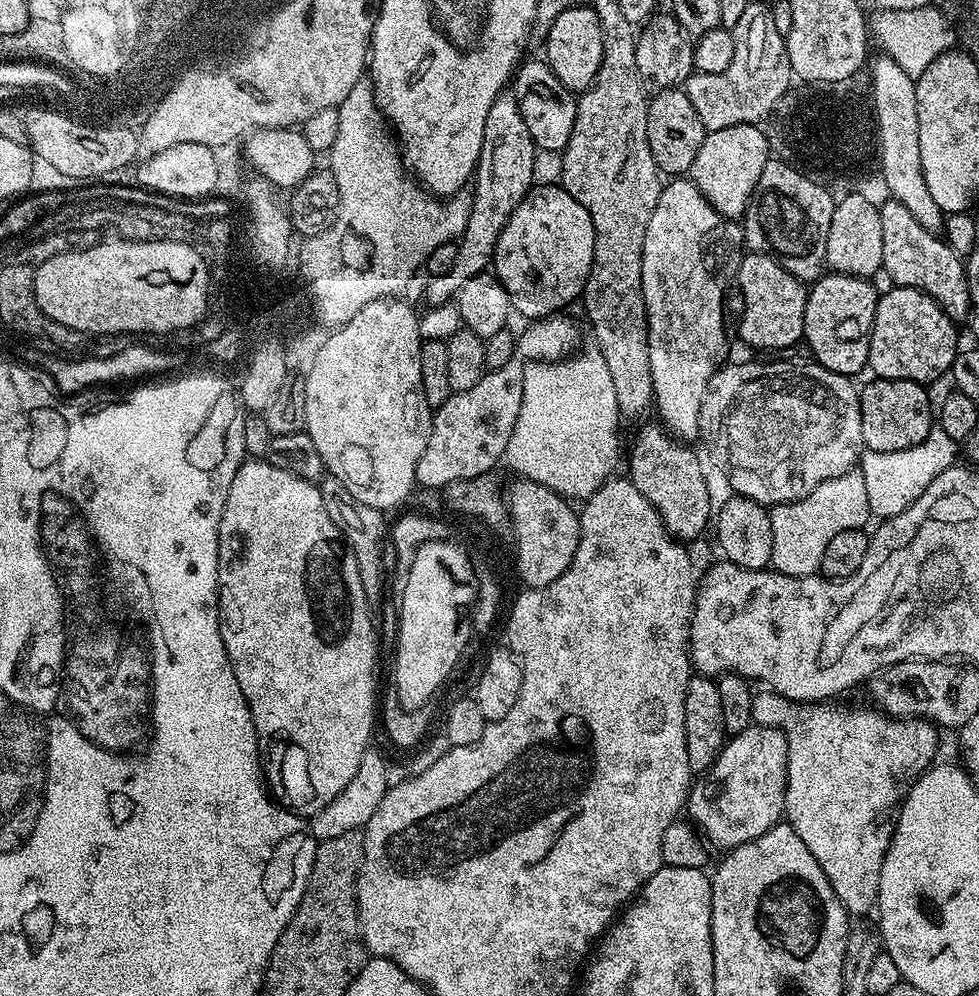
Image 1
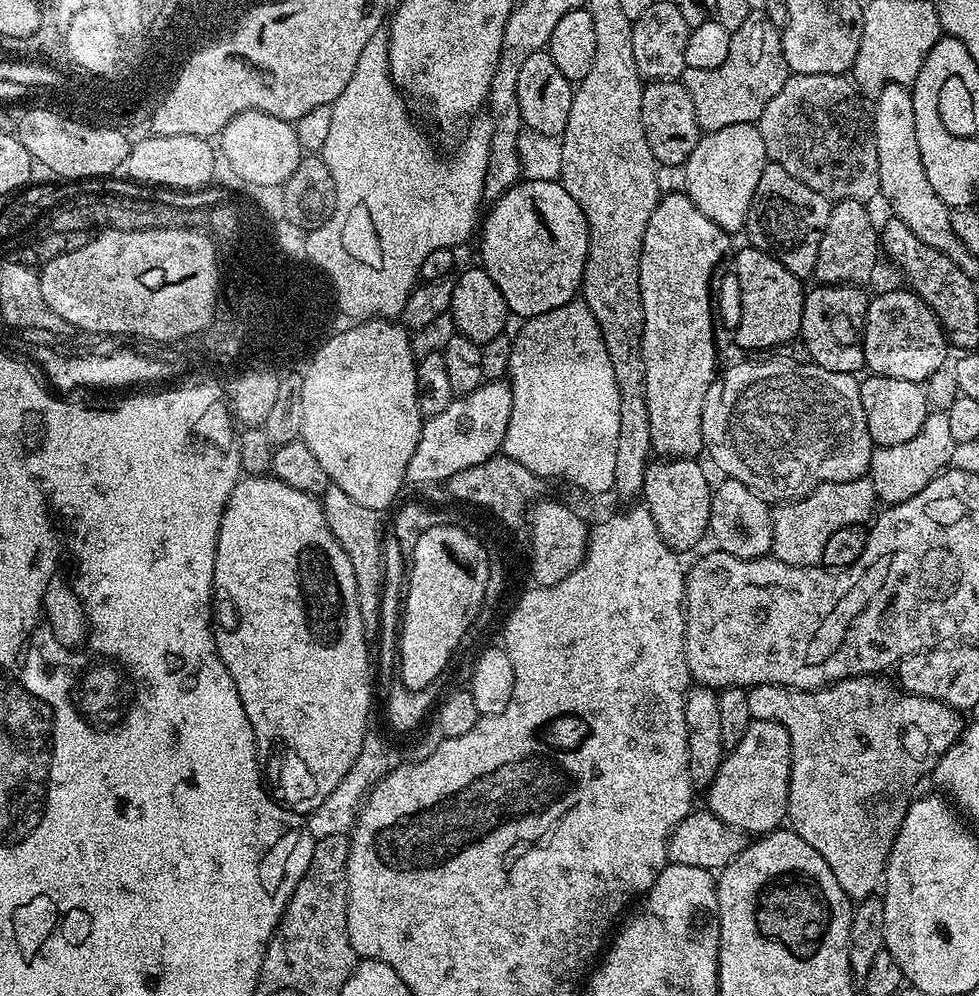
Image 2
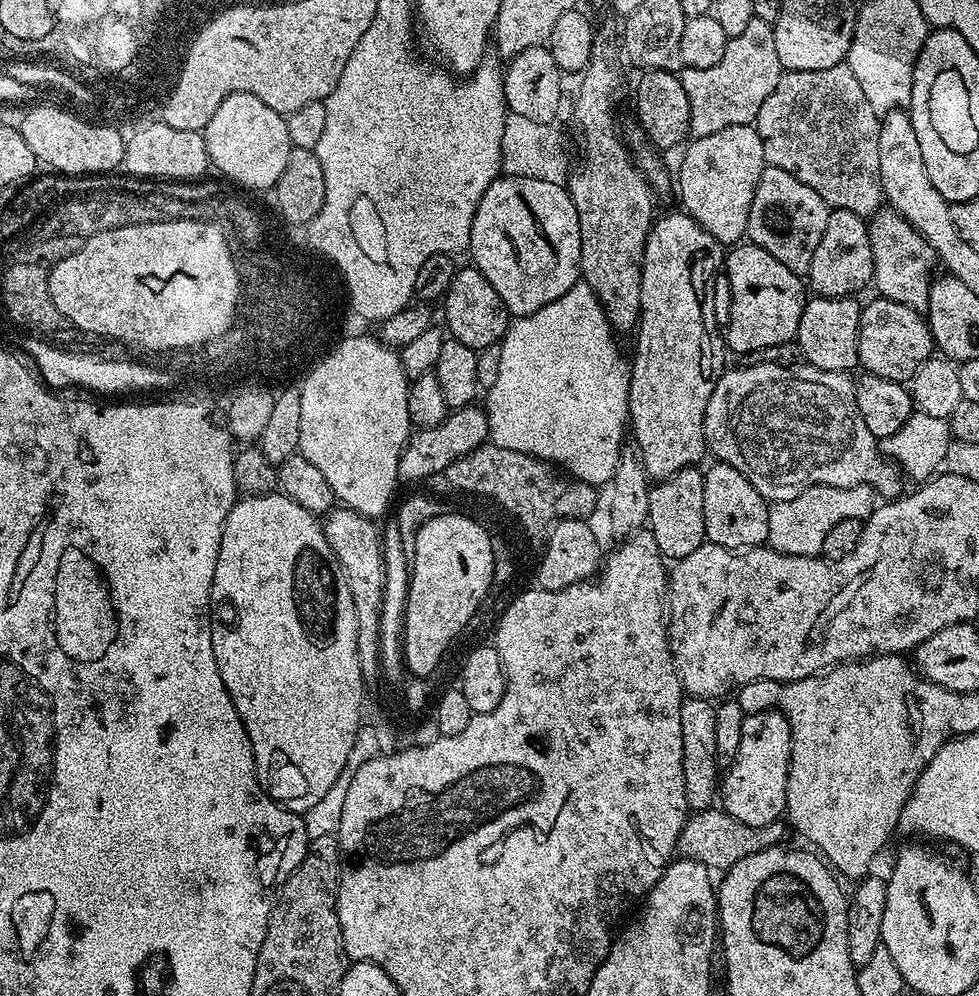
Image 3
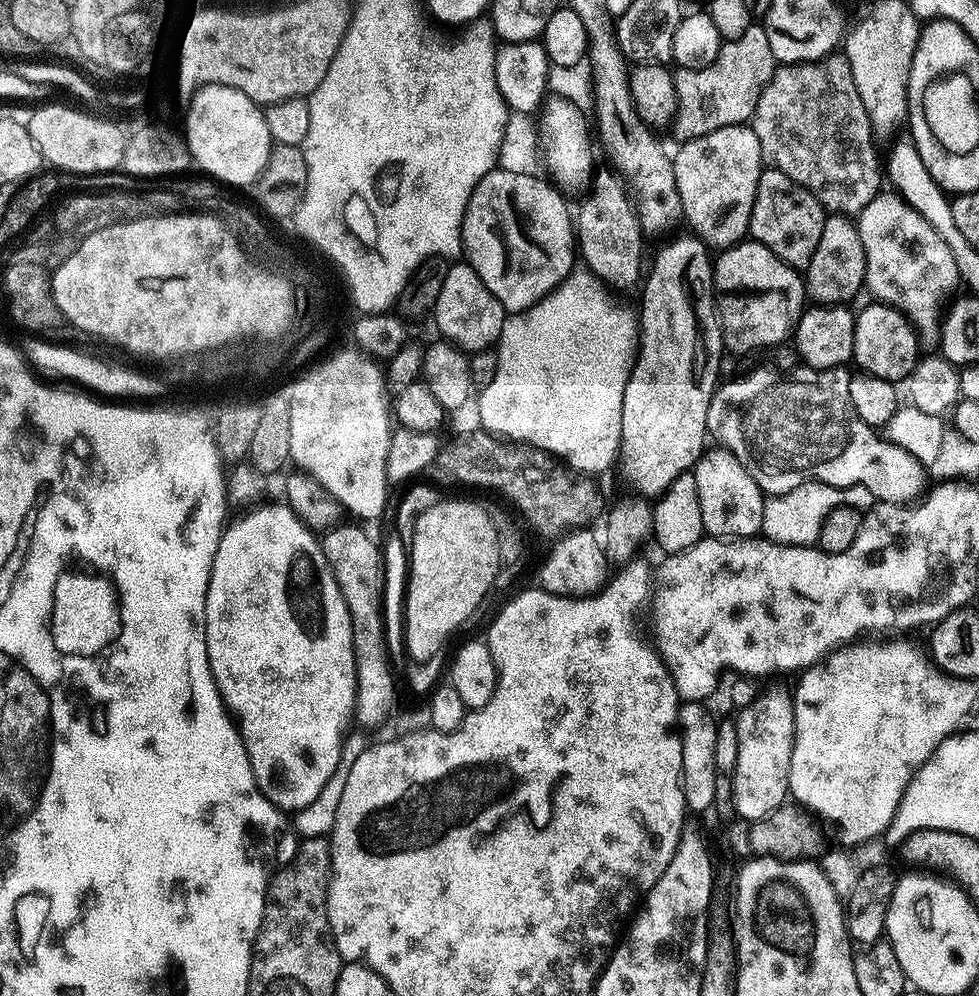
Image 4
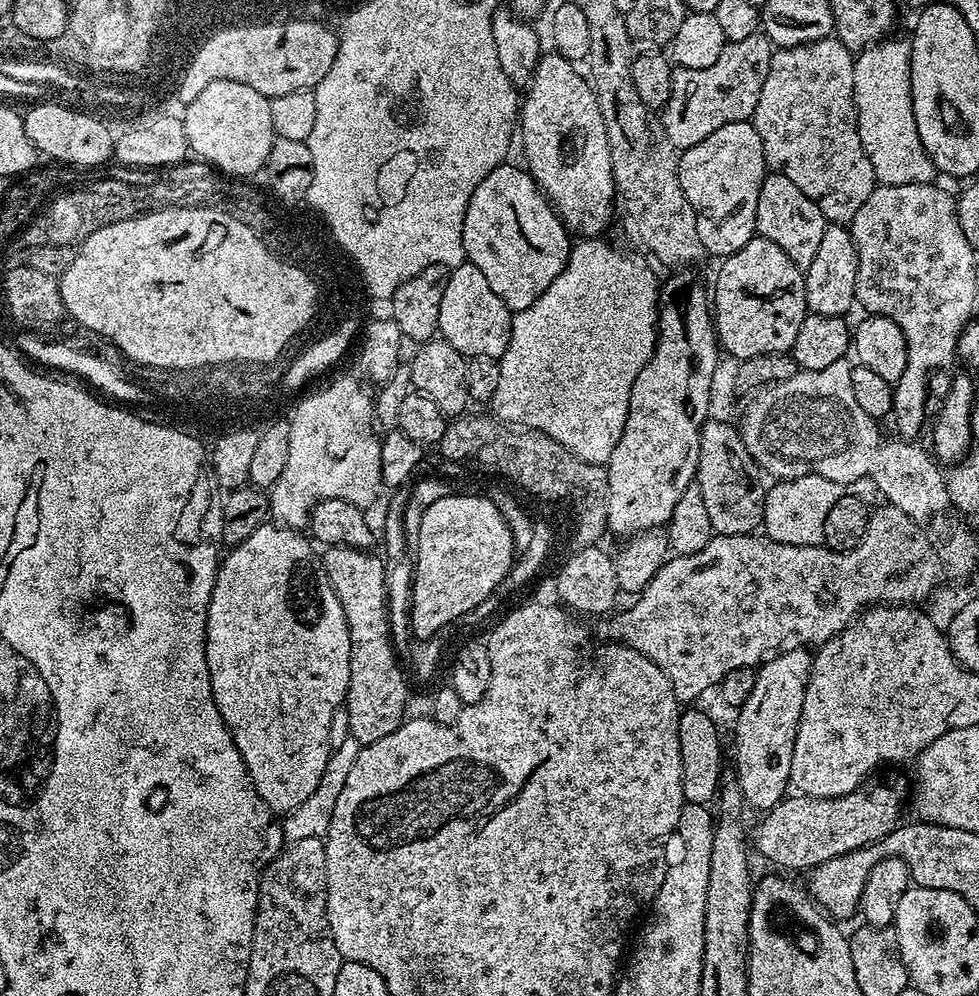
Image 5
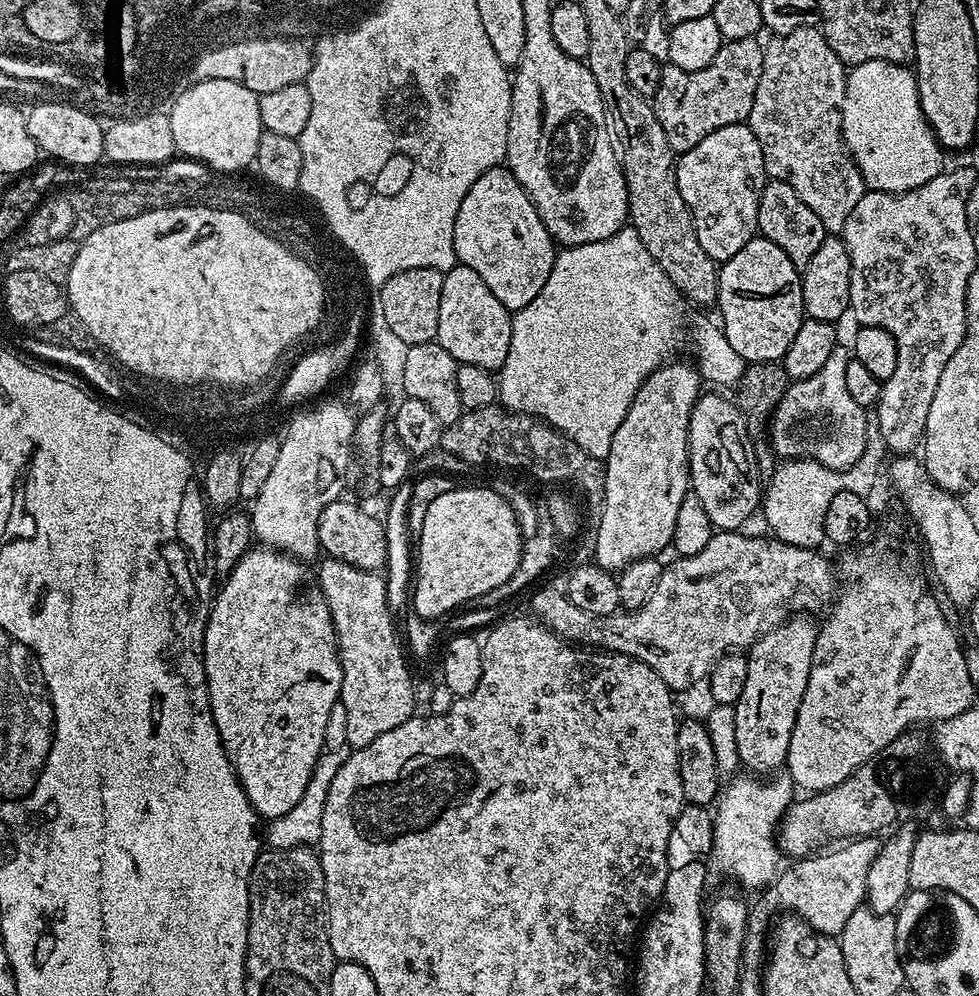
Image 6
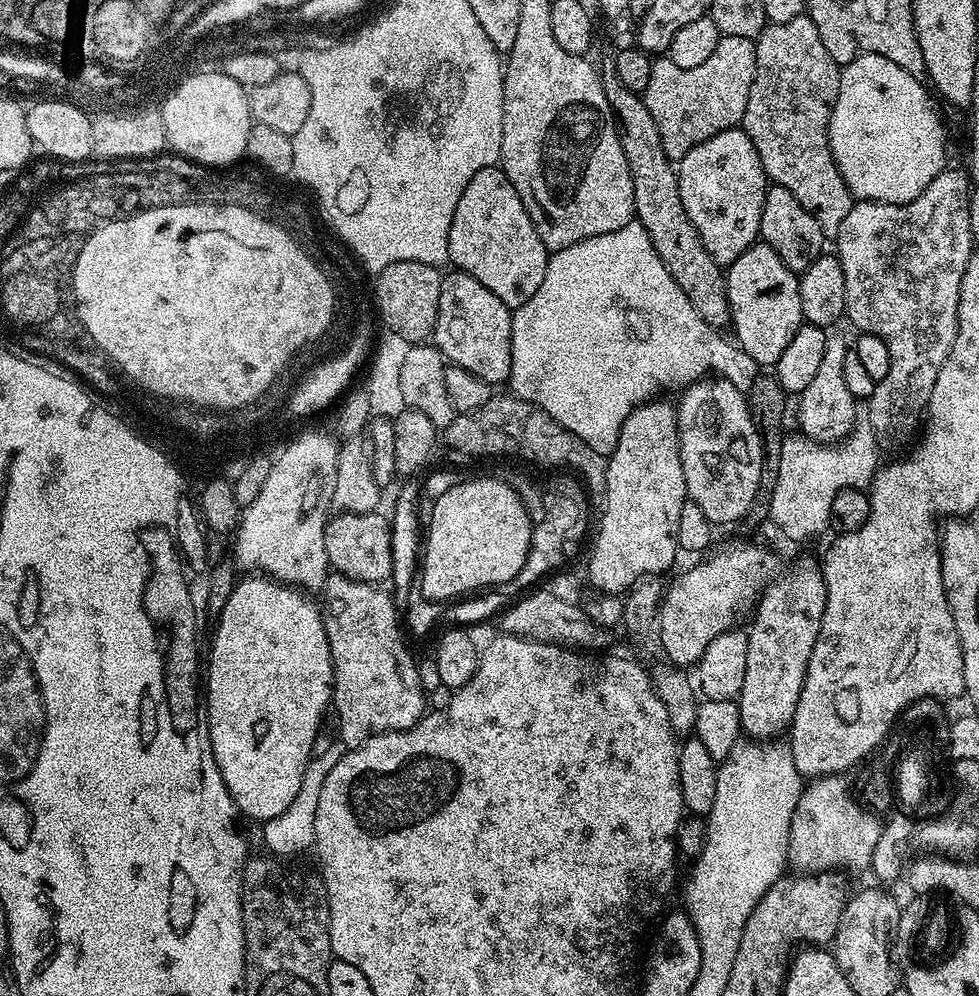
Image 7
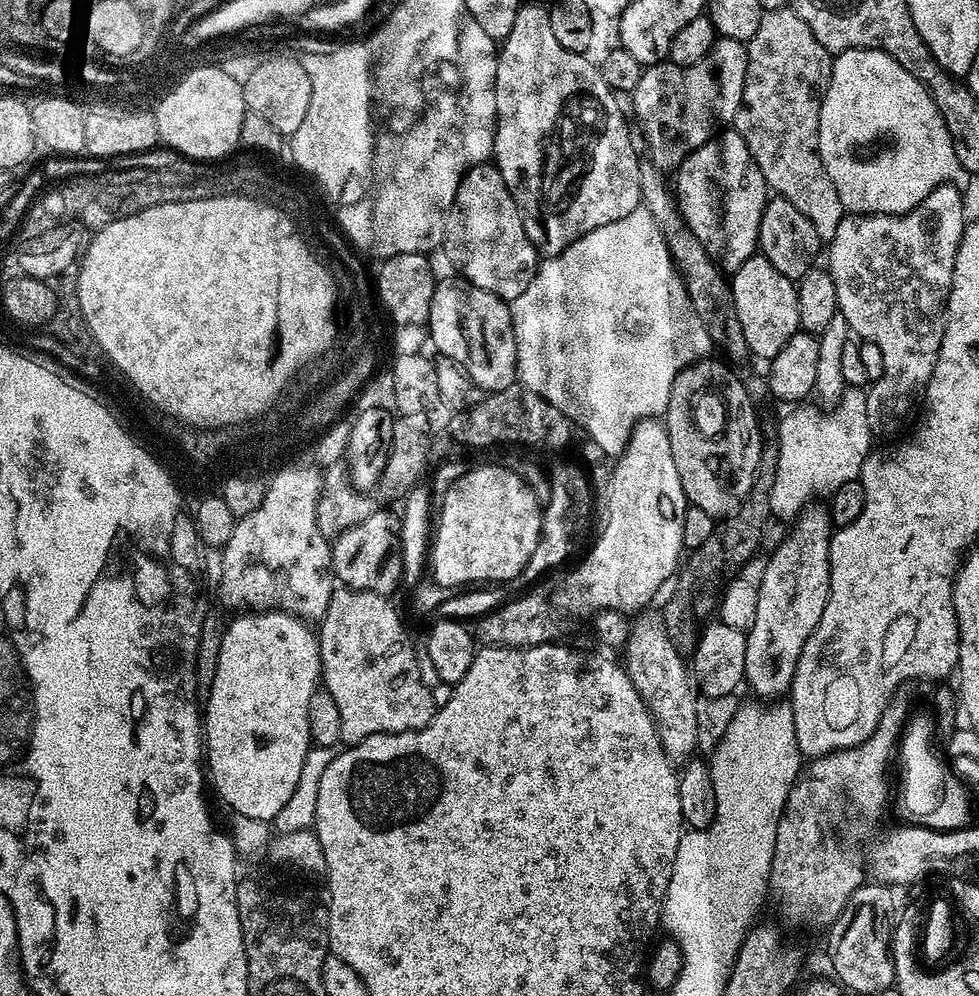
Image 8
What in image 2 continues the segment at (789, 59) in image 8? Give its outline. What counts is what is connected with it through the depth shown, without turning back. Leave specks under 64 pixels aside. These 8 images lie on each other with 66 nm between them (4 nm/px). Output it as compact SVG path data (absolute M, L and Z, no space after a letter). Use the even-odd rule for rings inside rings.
M792 74L782 86L782 90L778 90L778 94L774 94L774 98L770 98L770 102L766 102L766 110L762 110L758 121L758 127L762 134L762 142L766 142L766 150L768 151L769 161L778 166L782 166L782 170L786 170L786 174L794 174L794 178L798 178L798 182L802 182L806 186L810 186L810 190L814 190L818 194L822 194L830 202L838 200L862 200L872 202L880 196L880 179L878 178L878 150L876 149L876 137L872 134L870 127L870 116L866 111L864 113L865 101L862 99L862 93L856 87L855 79L851 75L845 74Z

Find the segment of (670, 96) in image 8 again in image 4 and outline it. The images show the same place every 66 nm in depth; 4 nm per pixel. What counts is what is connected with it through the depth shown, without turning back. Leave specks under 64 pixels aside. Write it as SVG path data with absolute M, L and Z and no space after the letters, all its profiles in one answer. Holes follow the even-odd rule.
M754 22L737 40L725 40L718 50L718 58L705 68L680 68L676 78L676 117L671 131L676 131L677 141L702 138L722 126L748 124L756 112L762 90L772 81L778 61L770 50L763 23Z

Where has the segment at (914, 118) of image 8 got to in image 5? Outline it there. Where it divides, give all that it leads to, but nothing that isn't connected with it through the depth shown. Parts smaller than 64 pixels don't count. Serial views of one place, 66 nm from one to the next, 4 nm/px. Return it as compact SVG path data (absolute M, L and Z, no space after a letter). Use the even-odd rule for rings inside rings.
M885 38L871 48L865 48L855 57L854 102L856 103L856 128L862 138L862 146L874 166L874 174L880 184L926 184L933 179L932 159L928 157L918 136L914 122L912 87L910 86L910 44L907 39Z

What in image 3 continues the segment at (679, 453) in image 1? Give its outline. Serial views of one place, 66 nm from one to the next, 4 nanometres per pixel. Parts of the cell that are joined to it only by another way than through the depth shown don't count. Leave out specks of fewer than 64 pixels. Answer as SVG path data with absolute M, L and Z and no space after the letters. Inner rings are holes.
M699 467L683 468L673 476L659 481L648 494L647 531L665 561L675 562L694 554L706 542L702 490L704 472Z

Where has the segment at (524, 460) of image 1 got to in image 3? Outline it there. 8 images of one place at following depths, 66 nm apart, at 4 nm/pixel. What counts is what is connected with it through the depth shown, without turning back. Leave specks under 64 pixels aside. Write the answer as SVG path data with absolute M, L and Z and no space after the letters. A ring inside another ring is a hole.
M583 282L571 284L562 295L554 302L542 306L529 316L515 317L504 331L504 339L500 341L500 353L502 363L498 369L498 378L494 381L494 386L487 389L488 404L488 434L491 443L502 446L506 450L518 450L531 456L536 456L540 460L546 460L553 465L559 466L565 473L571 474L577 480L584 480L587 484L597 486L607 485L612 479L616 463L620 461L622 449L620 443L626 440L626 425L628 424L628 381L630 379L629 369L626 367L626 360L620 357L620 348L616 345L617 333L614 325L604 313L604 306L596 296L591 286Z

